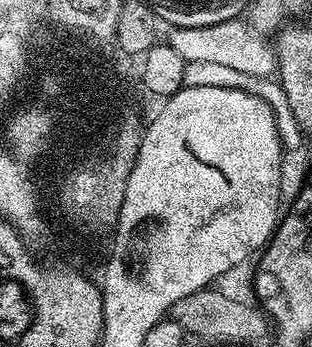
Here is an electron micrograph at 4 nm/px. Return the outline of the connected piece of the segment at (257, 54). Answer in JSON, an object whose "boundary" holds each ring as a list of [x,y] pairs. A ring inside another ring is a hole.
{"boundary":[[[227,17],[220,23],[207,23],[204,27],[179,27],[169,36],[169,42],[177,53],[186,63],[193,61],[209,61],[219,67],[229,67],[233,69],[238,76],[253,75],[257,79],[263,79],[266,75],[274,76],[277,71],[277,52],[270,42],[263,35],[257,32],[250,22],[242,23],[239,17]]]}

